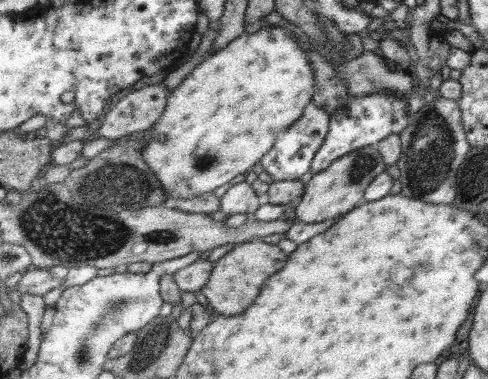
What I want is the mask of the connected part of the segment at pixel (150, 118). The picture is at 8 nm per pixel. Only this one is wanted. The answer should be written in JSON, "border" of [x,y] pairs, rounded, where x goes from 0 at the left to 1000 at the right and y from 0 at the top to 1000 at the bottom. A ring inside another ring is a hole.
{"border":[[[334,216],[250,245],[211,301],[199,364],[236,372],[273,348],[301,348],[334,301],[342,264],[344,240]]]}

